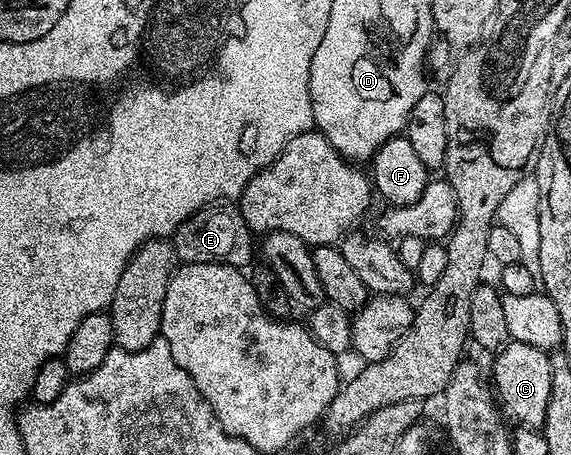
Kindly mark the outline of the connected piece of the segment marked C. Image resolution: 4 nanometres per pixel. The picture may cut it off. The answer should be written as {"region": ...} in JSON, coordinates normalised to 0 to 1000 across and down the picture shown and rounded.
{"region":[[[890,747],[865,785],[867,804],[862,807],[860,820],[856,811],[856,829],[863,840],[863,864],[872,888],[884,901],[886,914],[909,925],[902,930],[914,941],[949,945],[954,903],[961,903],[961,851],[968,851],[965,776],[956,767],[926,763],[926,754]]]}

